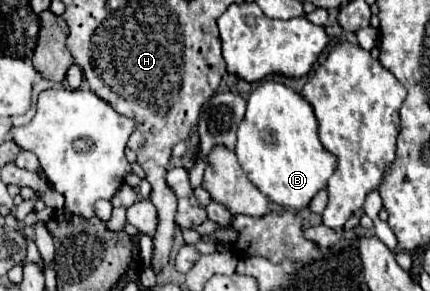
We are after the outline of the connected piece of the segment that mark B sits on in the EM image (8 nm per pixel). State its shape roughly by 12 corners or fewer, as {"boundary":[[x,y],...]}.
{"boundary":[[262,81],[234,153],[270,201],[306,207],[336,171],[310,103]]}

